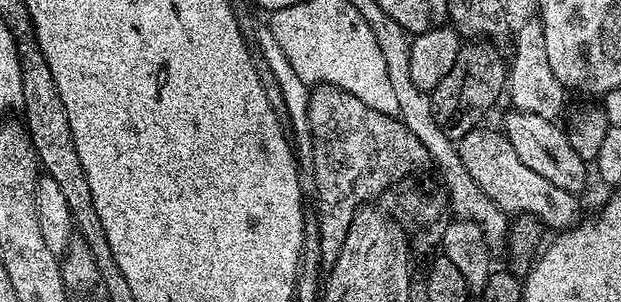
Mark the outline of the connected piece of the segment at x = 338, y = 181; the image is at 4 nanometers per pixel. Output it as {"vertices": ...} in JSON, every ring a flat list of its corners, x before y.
{"vertices":[[318,84,309,93,309,105,307,106,307,118,309,119,309,133,313,139,313,184,317,187,317,221,319,238,321,239,322,258,326,265,332,266,339,250,343,246,343,238,353,221,353,215,372,196,380,197,400,176,408,177,412,168,420,166,427,160,427,150,411,130,397,116,379,114,379,110,371,110,359,98,342,88,336,88,330,84]]}

